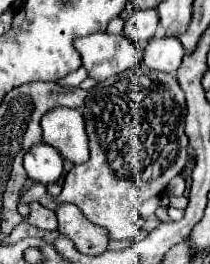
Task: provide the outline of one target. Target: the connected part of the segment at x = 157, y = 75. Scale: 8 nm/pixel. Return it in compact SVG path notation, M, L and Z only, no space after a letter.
M138 64L122 74L98 82L86 96L82 116L90 140L90 160L75 165L66 174L62 192L57 197L49 199L46 187L38 184L32 188L24 187L20 192L19 203L29 204L38 201L46 208L55 211L62 202L74 202L76 206L80 206L80 210L90 222L104 226L110 238L134 238L144 224L138 212L142 202L150 196L160 194L168 186L168 182L186 168L190 160L188 138L184 134L184 116L186 116L184 92L178 80L172 78L170 74L148 70L146 66Z

